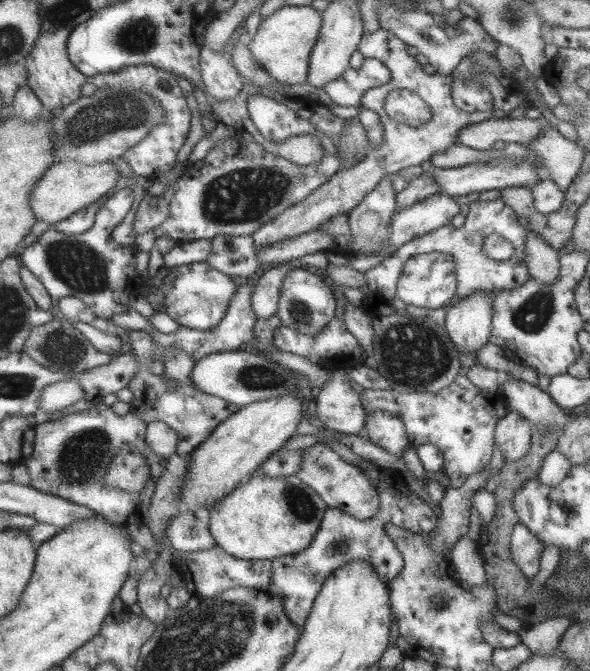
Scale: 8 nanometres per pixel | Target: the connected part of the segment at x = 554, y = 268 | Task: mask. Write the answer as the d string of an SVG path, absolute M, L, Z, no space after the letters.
M528 231L525 258L530 277L546 285L552 284L560 277L560 255L561 252L554 250L542 237Z

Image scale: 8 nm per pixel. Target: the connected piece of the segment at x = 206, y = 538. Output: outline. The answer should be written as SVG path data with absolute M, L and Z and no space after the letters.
M207 509L198 514L176 511L168 523L166 533L174 550L198 552L215 545L209 526L210 516Z

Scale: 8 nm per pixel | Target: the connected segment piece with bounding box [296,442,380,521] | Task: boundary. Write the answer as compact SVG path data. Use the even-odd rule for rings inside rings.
M323 442L304 449L300 466L302 466L300 472L296 473L296 476L316 491L327 507L343 510L361 521L368 521L376 515L376 511L380 507L380 496L376 486L372 484L371 478L368 478L368 474L360 467L344 461Z

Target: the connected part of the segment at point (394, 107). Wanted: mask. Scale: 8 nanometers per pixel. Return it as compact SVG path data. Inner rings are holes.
M395 88L386 95L385 111L392 120L414 127L432 118L431 107L421 96L403 88Z

